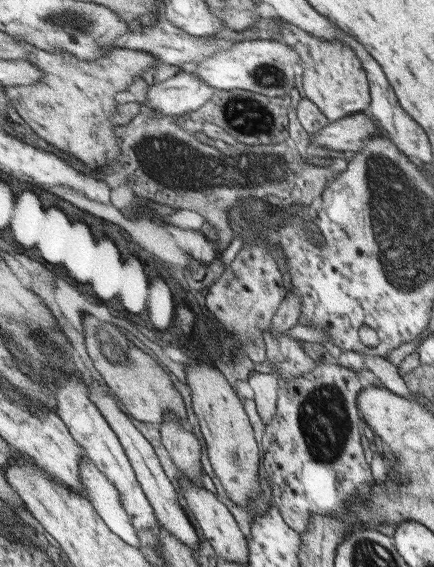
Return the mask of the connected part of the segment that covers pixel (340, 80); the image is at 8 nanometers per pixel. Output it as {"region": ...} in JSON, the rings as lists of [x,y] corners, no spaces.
{"region":[[[283,20],[279,22],[281,41],[288,44],[300,60],[305,98],[317,106],[328,122],[338,121],[349,114],[366,112],[371,101],[371,92],[363,65],[355,57],[353,49],[339,39],[319,39]]]}

